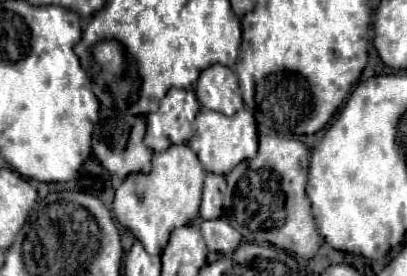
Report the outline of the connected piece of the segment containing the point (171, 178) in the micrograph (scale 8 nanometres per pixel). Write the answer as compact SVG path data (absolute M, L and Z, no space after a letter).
M171 145L167 151L153 153L151 173L131 173L115 191L113 213L151 255L159 255L175 227L191 223L199 215L205 169L187 145Z

